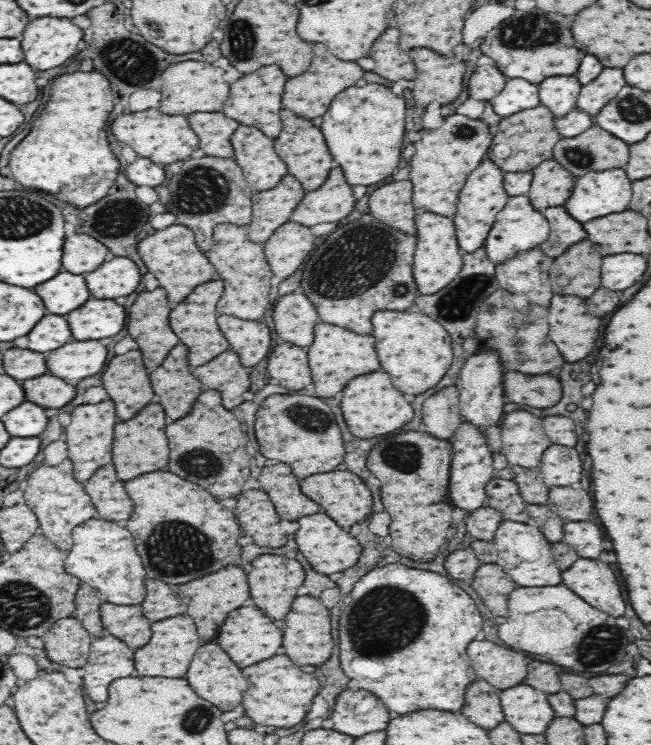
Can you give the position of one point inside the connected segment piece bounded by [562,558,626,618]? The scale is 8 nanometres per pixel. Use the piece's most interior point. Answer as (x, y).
(594, 581)

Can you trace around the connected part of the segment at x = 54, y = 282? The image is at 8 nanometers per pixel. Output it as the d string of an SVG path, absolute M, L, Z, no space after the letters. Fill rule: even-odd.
M60 272L52 280L36 286L36 294L44 300L50 314L64 316L90 298L90 290L84 276L74 276L70 272Z

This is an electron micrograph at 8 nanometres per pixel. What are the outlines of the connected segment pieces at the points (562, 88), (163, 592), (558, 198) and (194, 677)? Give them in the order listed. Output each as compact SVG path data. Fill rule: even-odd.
M550 76L542 84L538 84L540 104L548 107L554 118L566 116L572 108L576 107L580 82L576 76Z
M146 580L146 592L148 594L142 602L142 612L152 622L178 616L186 610L182 608L182 600L174 594L174 590L160 580Z
M546 160L538 164L534 170L534 180L530 188L530 200L534 208L550 208L562 206L572 194L572 174L564 170L558 162Z
M206 644L206 646L202 646L202 648L198 650L198 654L194 656L194 660L192 660L190 668L188 668L186 680L188 680L188 684L194 688L194 692L196 692L200 698L212 702L214 706L218 706L220 710L226 710L226 712L234 710L234 708L242 702L242 694L244 694L244 690L248 688L248 682L246 682L246 678L242 676L240 668L238 668L238 666L230 660L230 656L228 656L220 646L216 646L216 644Z

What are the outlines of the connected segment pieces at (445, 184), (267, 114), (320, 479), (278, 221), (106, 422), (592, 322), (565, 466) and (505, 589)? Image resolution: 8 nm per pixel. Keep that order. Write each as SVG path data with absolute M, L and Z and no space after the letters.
M453 113L444 118L444 124L436 130L424 130L424 138L416 142L416 154L410 158L410 180L414 184L414 208L416 212L434 212L452 218L458 204L458 192L462 190L470 172L480 166L484 154L492 144L492 132L484 120L466 120Z
M264 66L248 76L242 76L240 80L236 80L236 84L230 86L230 96L224 102L224 114L228 118L234 118L240 125L256 126L258 130L262 130L266 136L276 138L282 130L282 121L280 120L280 96L284 92L288 76L282 74L282 70L278 66Z
M348 470L308 476L306 480L300 482L300 486L302 486L302 492L308 498L316 500L320 506L324 506L324 512L336 520L342 528L349 528L372 512L372 496L370 496L368 486L356 474L352 474Z
M287 174L274 188L253 193L249 240L265 244L272 233L291 220L292 210L303 200L304 192L300 182Z
M98 402L98 404L82 404L72 410L72 422L66 426L66 444L68 456L74 462L76 480L88 480L100 466L112 462L112 434L116 426L114 402Z
M554 294L549 304L550 318L556 318L552 324L551 339L556 340L564 360L578 362L586 358L592 348L596 348L596 332L600 332L600 320L588 312L588 304L580 296L562 296Z
M550 446L540 462L540 472L549 486L570 486L582 480L582 462L574 448Z
M482 564L469 583L484 600L490 612L494 612L496 616L508 616L506 604L516 584L508 580L508 574L498 564Z

